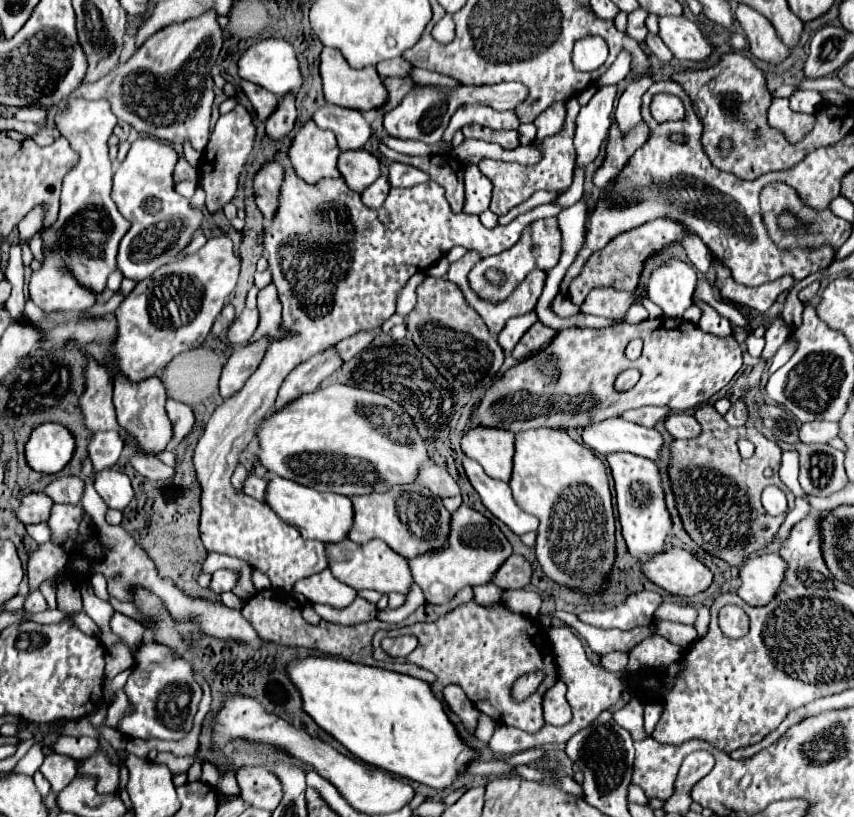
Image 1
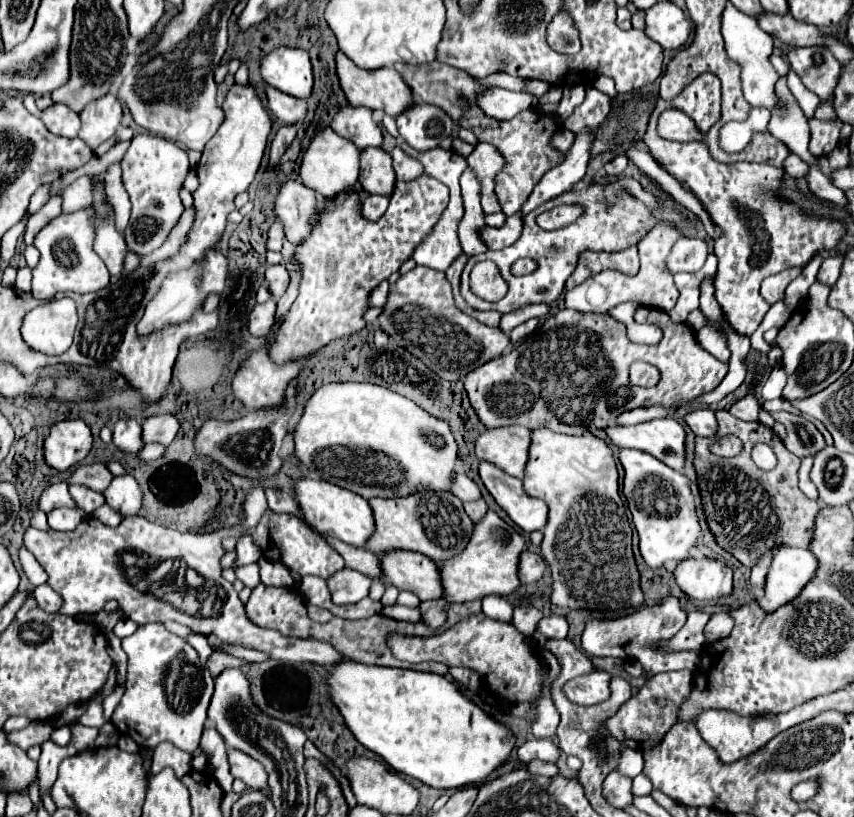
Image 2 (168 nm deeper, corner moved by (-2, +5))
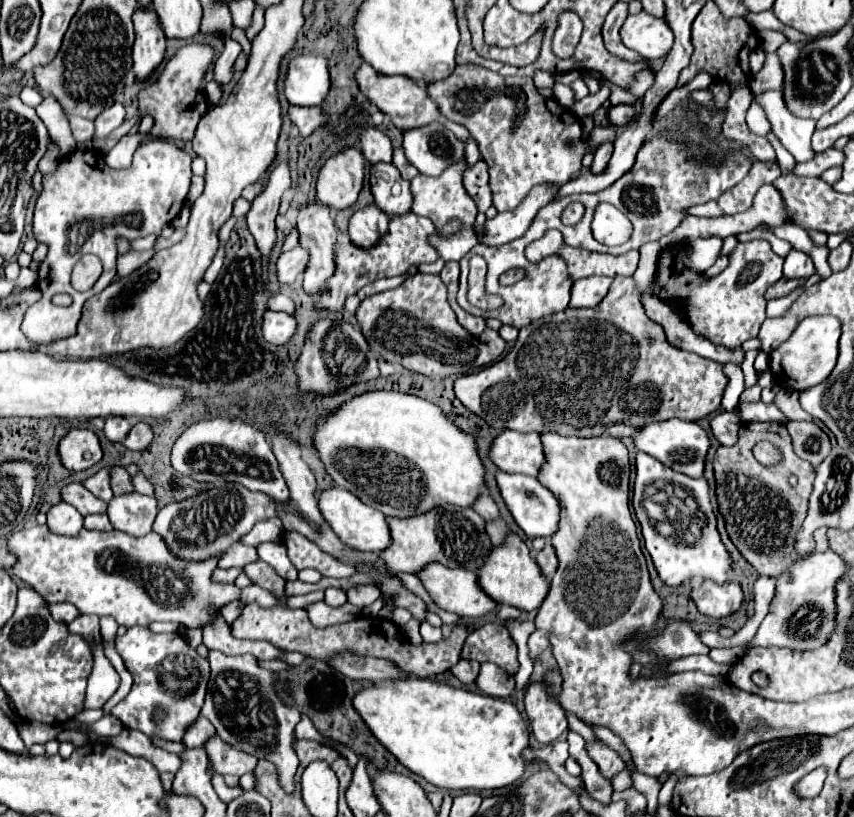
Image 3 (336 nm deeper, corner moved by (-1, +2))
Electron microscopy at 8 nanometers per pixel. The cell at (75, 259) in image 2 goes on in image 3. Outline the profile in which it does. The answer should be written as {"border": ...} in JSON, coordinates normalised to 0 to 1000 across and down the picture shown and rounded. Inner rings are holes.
{"border":[[[180,170],[180,173],[164,175],[164,180],[157,187],[155,202],[148,207],[129,207],[118,187],[114,190],[109,184],[91,185],[91,182],[87,182],[84,187],[80,187],[77,192],[73,192],[68,197],[68,202],[61,212],[52,214],[49,236],[44,239],[42,256],[40,256],[40,288],[42,288],[42,295],[54,297],[59,305],[56,305],[56,315],[49,319],[43,333],[42,349],[49,357],[49,364],[30,381],[28,387],[28,390],[49,390],[49,393],[28,393],[27,390],[25,397],[25,405],[26,398],[52,398],[52,410],[30,410],[30,412],[40,415],[42,420],[56,420],[56,417],[63,417],[70,412],[80,412],[80,410],[70,410],[70,408],[84,408],[84,403],[90,403],[98,368],[105,366],[110,359],[117,359],[136,337],[136,293],[141,293],[141,290],[162,293],[162,290],[171,290],[176,285],[187,288],[187,280],[211,261],[215,244],[220,239],[220,231],[222,231],[222,217],[225,217],[222,202],[225,202],[225,190],[220,190],[215,182],[211,182],[201,173]],[[101,310],[110,310],[119,319],[126,319],[126,322],[122,322],[122,332],[119,332],[117,341],[110,346],[110,351],[94,359],[84,351],[82,334],[84,334],[87,322]],[[68,359],[80,359],[84,364],[83,373],[73,376],[61,372],[61,364]]]}

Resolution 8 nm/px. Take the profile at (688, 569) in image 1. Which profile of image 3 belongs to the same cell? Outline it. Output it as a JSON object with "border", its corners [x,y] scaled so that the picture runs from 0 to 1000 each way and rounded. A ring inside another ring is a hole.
{"border":[[[824,711],[820,721],[810,723],[810,733],[820,750],[838,758],[862,750],[871,738],[867,716],[857,711],[852,716],[838,716],[836,711]]]}

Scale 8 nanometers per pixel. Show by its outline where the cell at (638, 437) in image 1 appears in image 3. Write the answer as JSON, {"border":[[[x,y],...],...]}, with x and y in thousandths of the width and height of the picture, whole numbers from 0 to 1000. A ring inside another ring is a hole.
{"border":[[[782,513],[773,518],[763,518],[756,525],[749,525],[747,532],[742,532],[742,542],[749,552],[768,559],[785,574],[801,579],[806,584],[822,584],[824,581],[824,569],[827,569],[827,557],[831,550],[831,537],[829,530],[810,515],[799,515],[799,513]]]}

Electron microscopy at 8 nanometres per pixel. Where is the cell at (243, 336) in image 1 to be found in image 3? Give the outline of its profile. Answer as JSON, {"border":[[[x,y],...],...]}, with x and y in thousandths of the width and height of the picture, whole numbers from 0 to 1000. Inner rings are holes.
{"border":[[[311,381],[309,386],[309,415],[319,422],[333,422],[347,405],[347,390],[330,381]]]}

